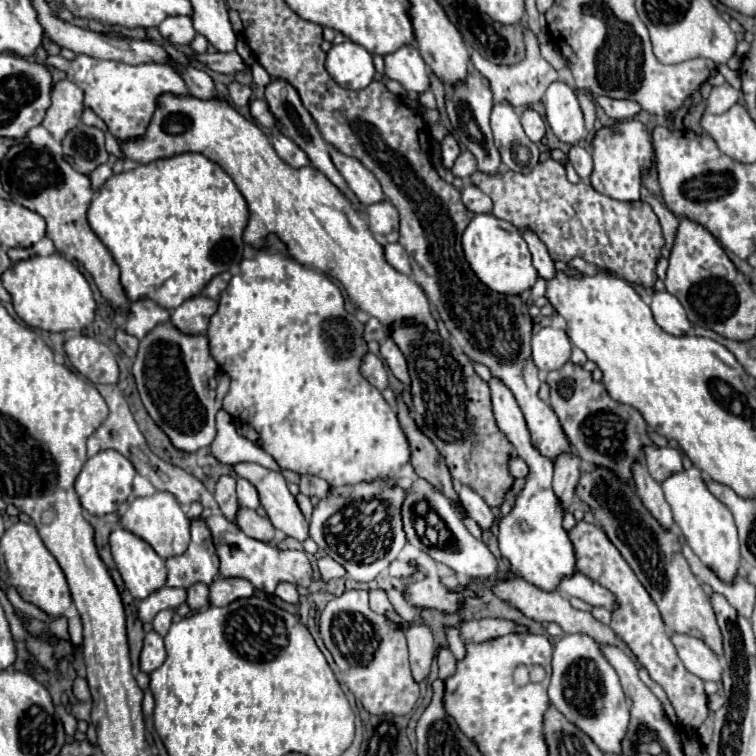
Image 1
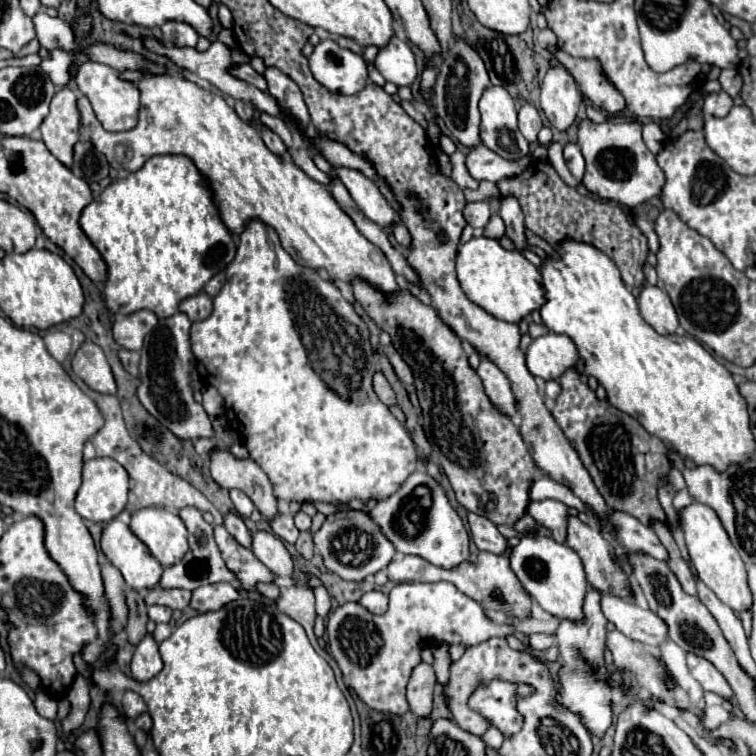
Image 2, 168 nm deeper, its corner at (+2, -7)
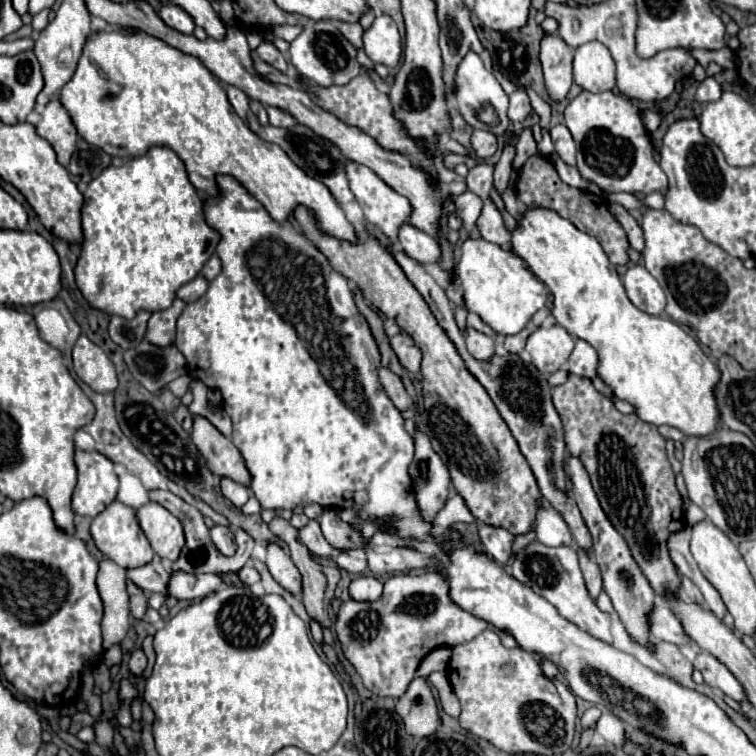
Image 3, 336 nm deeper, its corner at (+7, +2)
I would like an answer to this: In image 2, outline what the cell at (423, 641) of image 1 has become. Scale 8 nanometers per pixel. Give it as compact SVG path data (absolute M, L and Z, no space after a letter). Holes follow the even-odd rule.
M420 663L414 667L410 683L408 683L408 703L410 711L418 717L426 717L432 711L432 691L434 691L436 675L432 665Z

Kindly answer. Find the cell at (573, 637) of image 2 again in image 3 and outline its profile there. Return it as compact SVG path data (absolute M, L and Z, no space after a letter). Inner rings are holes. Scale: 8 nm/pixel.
M577 548L577 554L579 554L579 564L581 564L581 570L583 570L583 576L585 576L587 590L591 594L591 598L597 598L597 594L603 588L603 584L601 584L601 570L599 570L597 562L591 560L591 556L589 556L587 550Z

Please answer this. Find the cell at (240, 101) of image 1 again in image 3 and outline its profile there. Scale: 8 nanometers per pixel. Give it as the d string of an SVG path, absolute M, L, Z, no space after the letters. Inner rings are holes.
M225 86L225 92L227 92L229 102L233 104L235 112L245 120L245 124L247 124L259 138L263 138L265 142L273 142L273 144L281 146L281 148L287 152L287 156L289 156L307 176L313 176L313 178L317 178L319 182L323 182L323 184L331 190L331 194L335 196L335 200L337 200L339 204L345 204L345 202L355 200L355 196L353 196L351 190L349 190L349 180L347 180L347 174L345 174L347 158L341 154L341 150L339 150L335 144L331 144L329 140L317 136L313 130L309 130L307 126L301 126L301 124L297 124L297 126L293 126L293 128L287 128L287 130L285 130L285 128L271 128L271 126L265 128L265 126L259 124L257 116L249 110L249 98L247 98L247 94L245 94L243 90L239 90L239 88L235 88L235 86Z

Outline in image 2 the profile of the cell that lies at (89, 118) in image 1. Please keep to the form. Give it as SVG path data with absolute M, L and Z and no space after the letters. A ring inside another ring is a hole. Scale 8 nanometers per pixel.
M120 73L122 79L130 79L132 83L138 83L140 89L140 115L138 115L138 125L130 131L122 133L110 133L106 131L100 121L96 119L90 103L86 97L78 99L78 109L80 109L80 139L86 139L98 147L108 159L108 163L114 169L126 169L126 171L138 171L146 159L154 155L164 155L164 153L182 153L188 155L196 167L200 169L202 175L210 179L212 191L214 191L214 201L218 203L222 221L226 227L234 233L240 235L250 221L262 221L264 225L270 225L276 229L282 247L292 255L292 259L302 265L310 267L314 271L326 271L330 281L344 281L352 283L354 279L362 279L374 289L378 289L384 295L394 295L400 291L400 285L396 283L396 275L382 253L380 247L370 243L354 225L354 221L340 209L340 205L334 201L330 195L328 187L310 179L292 159L282 159L264 145L262 135L246 121L242 121L232 107L224 101L224 97L216 91L206 91L200 85L186 81L186 79L176 79L172 75L126 75Z

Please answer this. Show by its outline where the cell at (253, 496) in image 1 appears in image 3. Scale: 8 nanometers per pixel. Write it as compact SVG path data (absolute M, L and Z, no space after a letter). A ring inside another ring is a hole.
M221 478L221 492L239 508L249 500L249 488L231 478Z

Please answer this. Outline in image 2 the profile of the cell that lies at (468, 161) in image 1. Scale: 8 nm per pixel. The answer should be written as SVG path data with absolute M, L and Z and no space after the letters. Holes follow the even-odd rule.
M478 145L466 157L466 169L476 181L496 183L498 179L520 175L528 165L530 165L530 157L520 161L506 161L494 151L490 151L486 145Z

